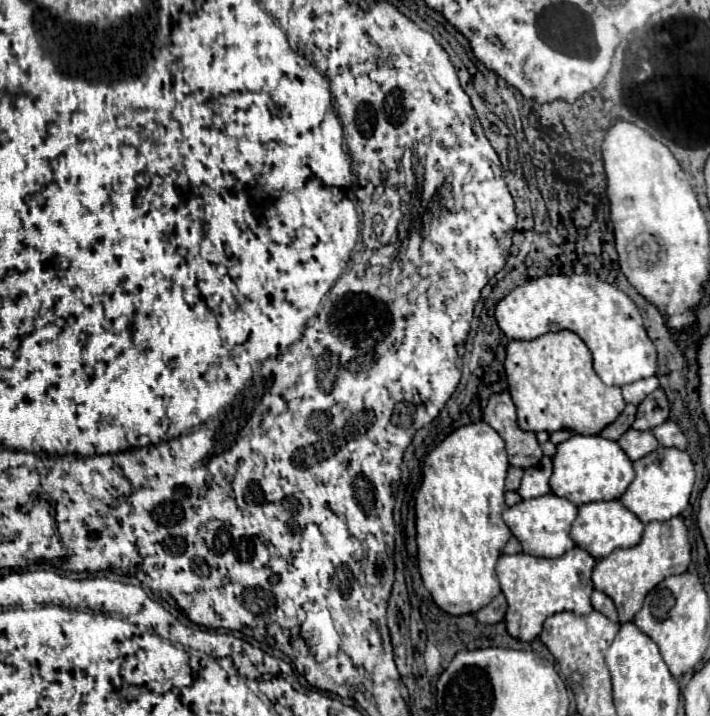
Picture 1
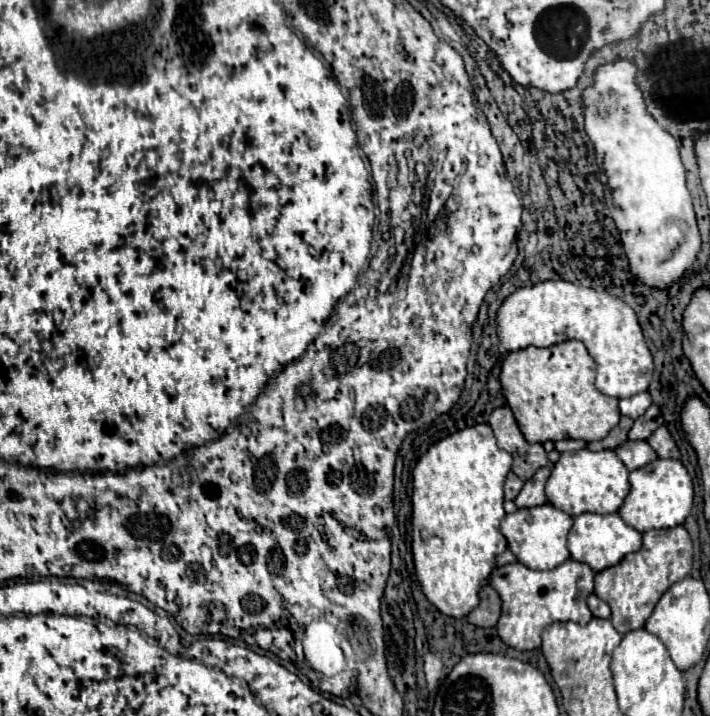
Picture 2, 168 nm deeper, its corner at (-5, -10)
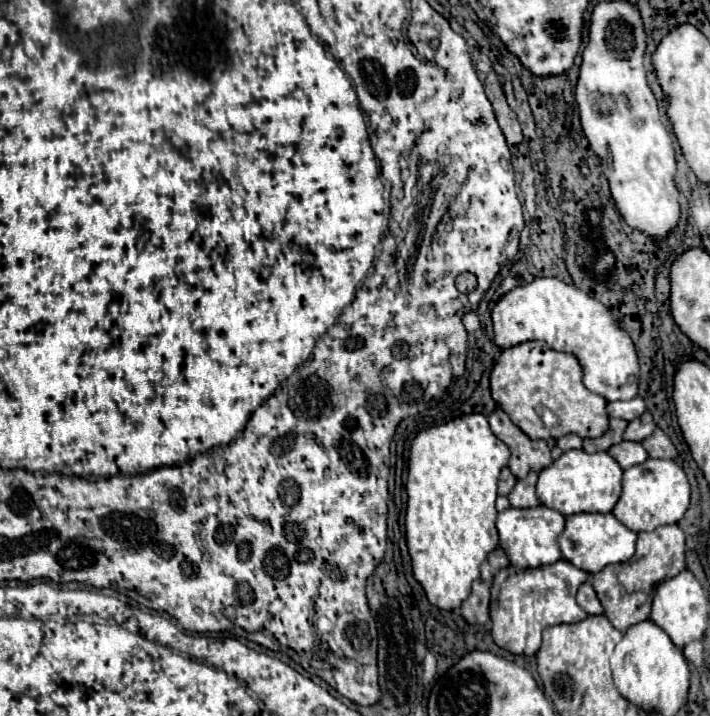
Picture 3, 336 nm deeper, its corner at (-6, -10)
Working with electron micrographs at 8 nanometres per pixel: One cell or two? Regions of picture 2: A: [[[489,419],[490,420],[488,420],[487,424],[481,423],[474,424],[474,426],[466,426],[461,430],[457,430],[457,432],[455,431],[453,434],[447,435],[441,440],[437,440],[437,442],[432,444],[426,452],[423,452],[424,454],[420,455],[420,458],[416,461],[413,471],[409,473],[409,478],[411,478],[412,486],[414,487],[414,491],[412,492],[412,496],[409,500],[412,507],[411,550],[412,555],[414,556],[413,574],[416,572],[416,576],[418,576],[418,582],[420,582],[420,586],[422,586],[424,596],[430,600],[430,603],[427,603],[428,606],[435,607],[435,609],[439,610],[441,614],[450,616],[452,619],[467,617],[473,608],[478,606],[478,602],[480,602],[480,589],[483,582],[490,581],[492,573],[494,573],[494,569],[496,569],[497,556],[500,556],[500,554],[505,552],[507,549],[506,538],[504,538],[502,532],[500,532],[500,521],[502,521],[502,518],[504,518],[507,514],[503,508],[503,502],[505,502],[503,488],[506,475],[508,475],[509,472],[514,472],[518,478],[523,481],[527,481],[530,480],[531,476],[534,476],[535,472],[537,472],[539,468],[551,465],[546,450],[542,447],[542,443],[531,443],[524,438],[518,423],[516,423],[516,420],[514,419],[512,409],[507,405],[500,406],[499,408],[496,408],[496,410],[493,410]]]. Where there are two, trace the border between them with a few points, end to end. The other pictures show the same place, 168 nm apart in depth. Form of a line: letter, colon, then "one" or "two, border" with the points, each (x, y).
A: two, border (488, 423), (497, 445), (511, 456), (511, 471)

